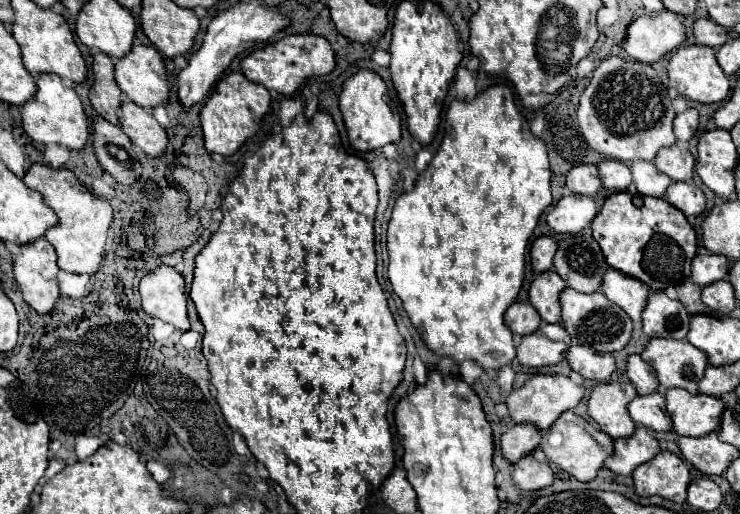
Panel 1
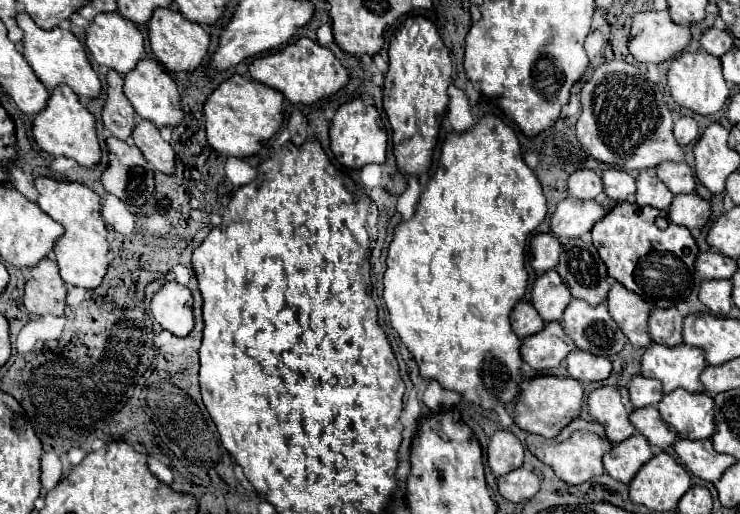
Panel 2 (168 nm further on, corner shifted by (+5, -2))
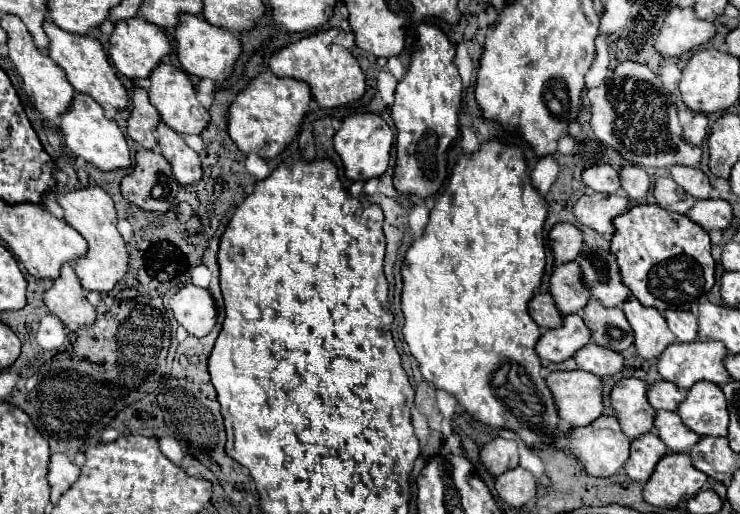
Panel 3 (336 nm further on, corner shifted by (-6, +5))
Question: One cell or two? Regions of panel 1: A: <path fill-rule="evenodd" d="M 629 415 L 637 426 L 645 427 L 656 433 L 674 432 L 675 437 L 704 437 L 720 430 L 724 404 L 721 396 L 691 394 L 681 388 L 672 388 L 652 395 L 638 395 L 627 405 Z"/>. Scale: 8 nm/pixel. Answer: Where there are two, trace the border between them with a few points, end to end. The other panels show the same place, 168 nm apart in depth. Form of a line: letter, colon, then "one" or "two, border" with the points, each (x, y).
A: two, border (663, 393), (665, 410), (670, 419), (672, 431)

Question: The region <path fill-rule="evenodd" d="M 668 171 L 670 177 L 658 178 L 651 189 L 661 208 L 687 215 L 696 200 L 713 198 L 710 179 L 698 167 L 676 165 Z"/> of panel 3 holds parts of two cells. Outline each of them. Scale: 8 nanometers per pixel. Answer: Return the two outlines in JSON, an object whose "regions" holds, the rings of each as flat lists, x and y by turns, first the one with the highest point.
{"regions":[[[676,165,668,171,675,183,681,186,691,197,696,198,696,200,713,198,710,179,698,167]],[[671,177,658,178,651,190,656,203,668,212,687,215,696,202,696,198,687,194]]]}

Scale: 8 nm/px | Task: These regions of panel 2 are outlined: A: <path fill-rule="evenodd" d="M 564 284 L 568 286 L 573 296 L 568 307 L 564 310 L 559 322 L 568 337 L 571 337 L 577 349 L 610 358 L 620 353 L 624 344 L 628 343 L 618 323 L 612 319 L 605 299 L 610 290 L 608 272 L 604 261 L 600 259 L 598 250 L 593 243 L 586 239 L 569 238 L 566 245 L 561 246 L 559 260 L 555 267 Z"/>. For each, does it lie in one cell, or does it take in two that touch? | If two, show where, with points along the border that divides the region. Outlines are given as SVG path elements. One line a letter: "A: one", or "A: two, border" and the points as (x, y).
A: two, border (573, 298), (583, 299), (593, 305), (604, 302)

